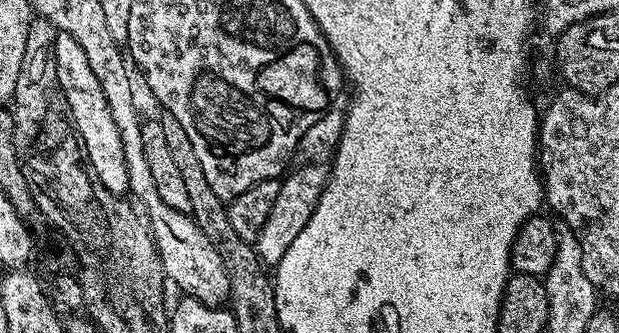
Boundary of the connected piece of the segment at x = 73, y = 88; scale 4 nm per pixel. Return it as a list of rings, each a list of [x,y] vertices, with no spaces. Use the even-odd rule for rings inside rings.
[[[57,33],[56,75],[60,81],[62,92],[68,101],[68,111],[72,113],[72,121],[76,123],[76,132],[84,148],[92,171],[102,180],[102,184],[111,194],[121,196],[129,193],[128,177],[126,176],[126,160],[122,152],[122,136],[118,132],[118,124],[114,124],[114,116],[110,116],[110,108],[106,104],[106,96],[102,92],[102,84],[86,61],[86,52],[82,52],[82,44],[74,40],[74,36]]]

